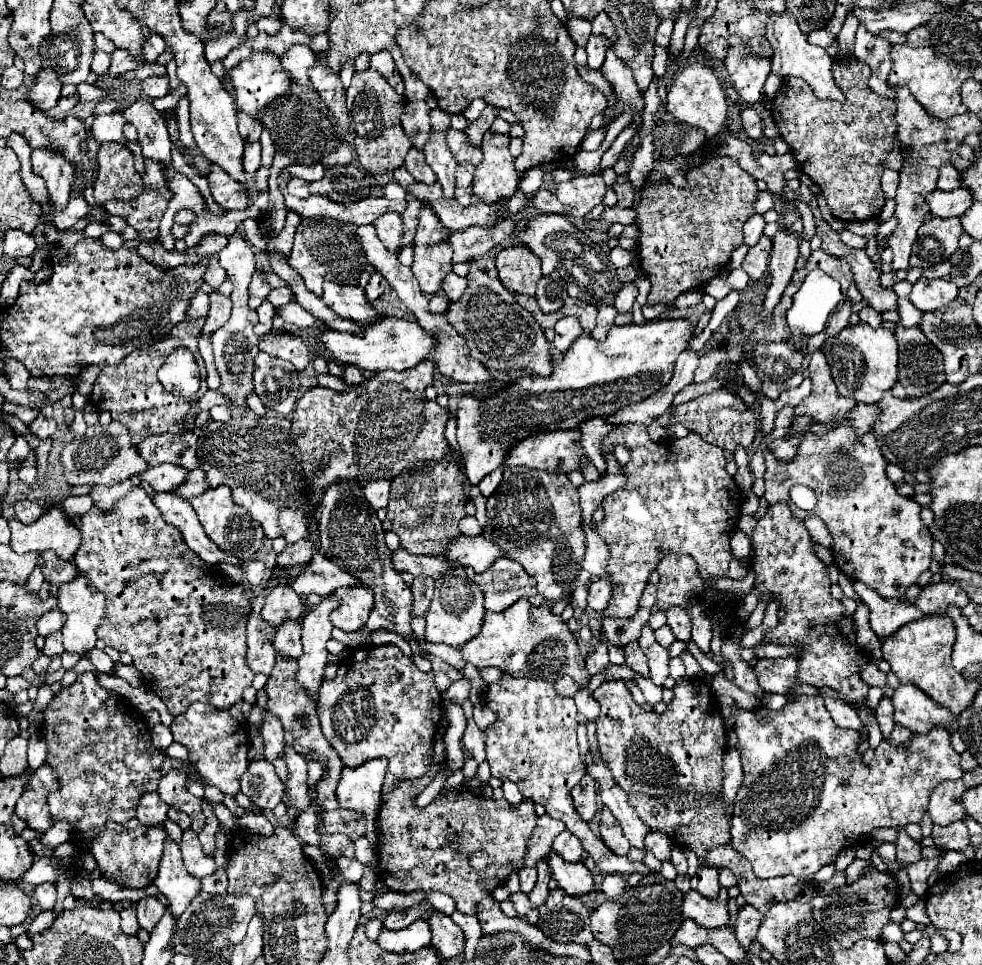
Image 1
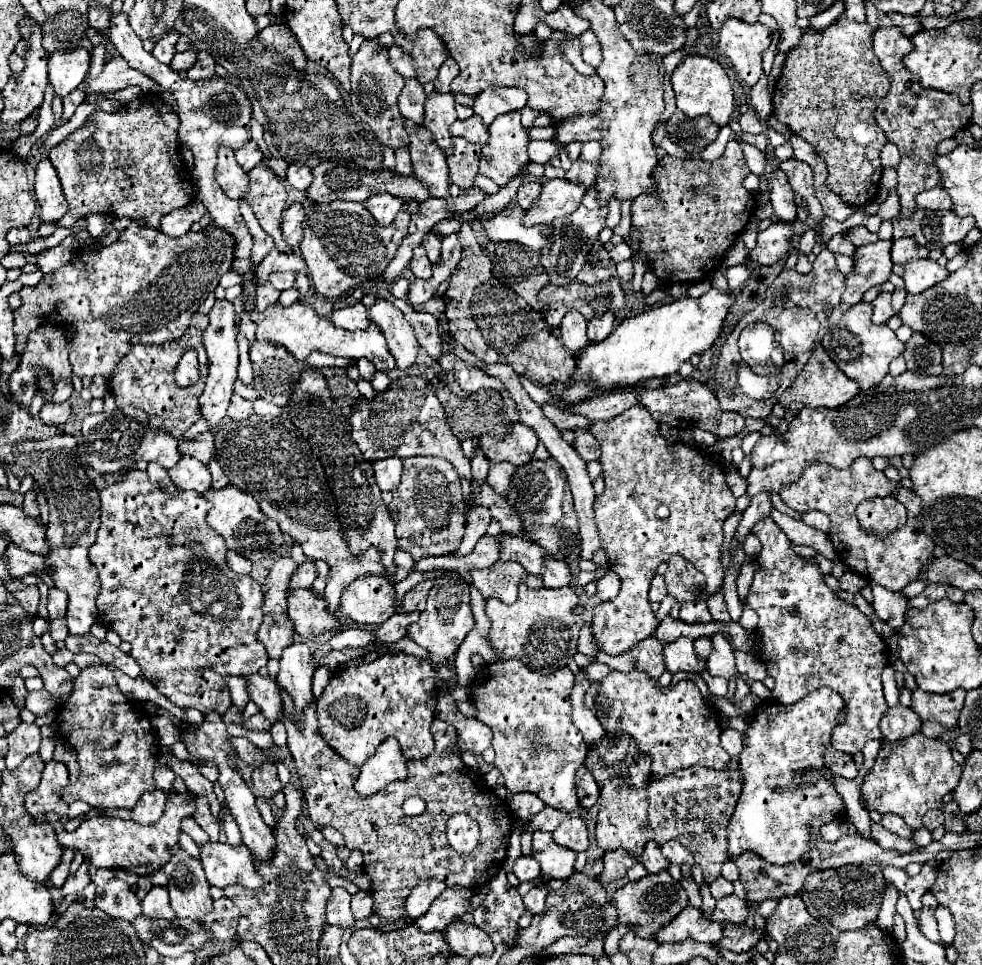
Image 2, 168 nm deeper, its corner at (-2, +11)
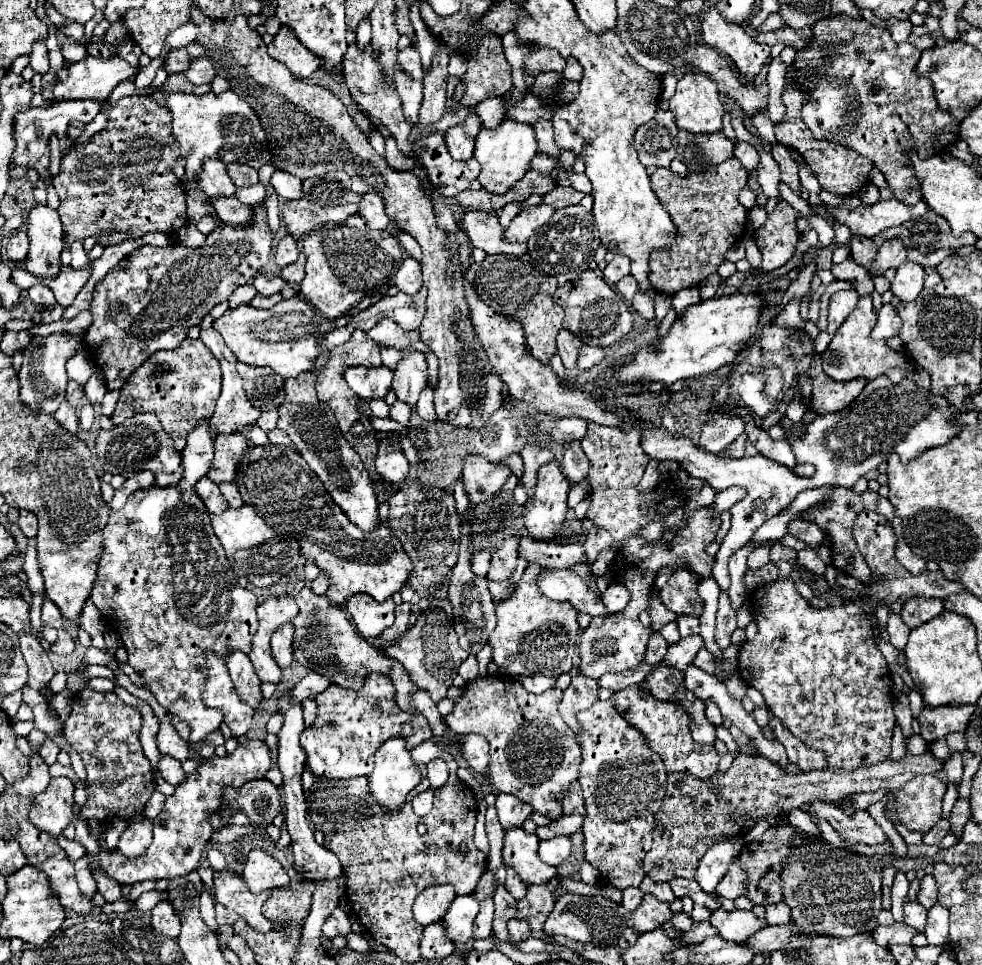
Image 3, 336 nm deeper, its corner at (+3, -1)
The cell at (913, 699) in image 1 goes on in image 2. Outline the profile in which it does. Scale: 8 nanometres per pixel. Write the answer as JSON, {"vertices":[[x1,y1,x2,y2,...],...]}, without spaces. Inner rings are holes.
{"vertices":[[917,688,913,692,913,710,921,716,921,720,941,722,945,728,955,728,961,708,963,708,965,692,955,690,951,694,929,694]]}

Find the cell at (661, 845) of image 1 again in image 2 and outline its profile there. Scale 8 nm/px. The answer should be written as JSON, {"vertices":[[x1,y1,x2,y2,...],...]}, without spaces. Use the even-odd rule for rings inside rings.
{"vertices":[[677,840,665,842,663,848,661,848,661,852,663,852,663,856,665,856,671,864,689,864,689,866,695,864,691,852,687,852,687,848,683,848]]}

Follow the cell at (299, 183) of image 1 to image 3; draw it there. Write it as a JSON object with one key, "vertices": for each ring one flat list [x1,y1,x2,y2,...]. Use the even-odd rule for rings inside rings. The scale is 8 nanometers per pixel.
{"vertices":[[278,170,278,172,272,174,270,182,276,188,278,196,282,196,286,200,296,200,298,196,302,196,302,180,298,180,292,174,286,174,286,172]]}

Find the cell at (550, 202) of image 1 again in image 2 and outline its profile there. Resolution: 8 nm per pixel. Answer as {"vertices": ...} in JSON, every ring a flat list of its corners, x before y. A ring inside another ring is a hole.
{"vertices":[[537,180,523,182,523,184,519,186,519,192,517,192,515,202,517,202,523,210,529,210,529,208,531,208,531,204,537,200,539,192,541,192,541,182,537,182]]}

